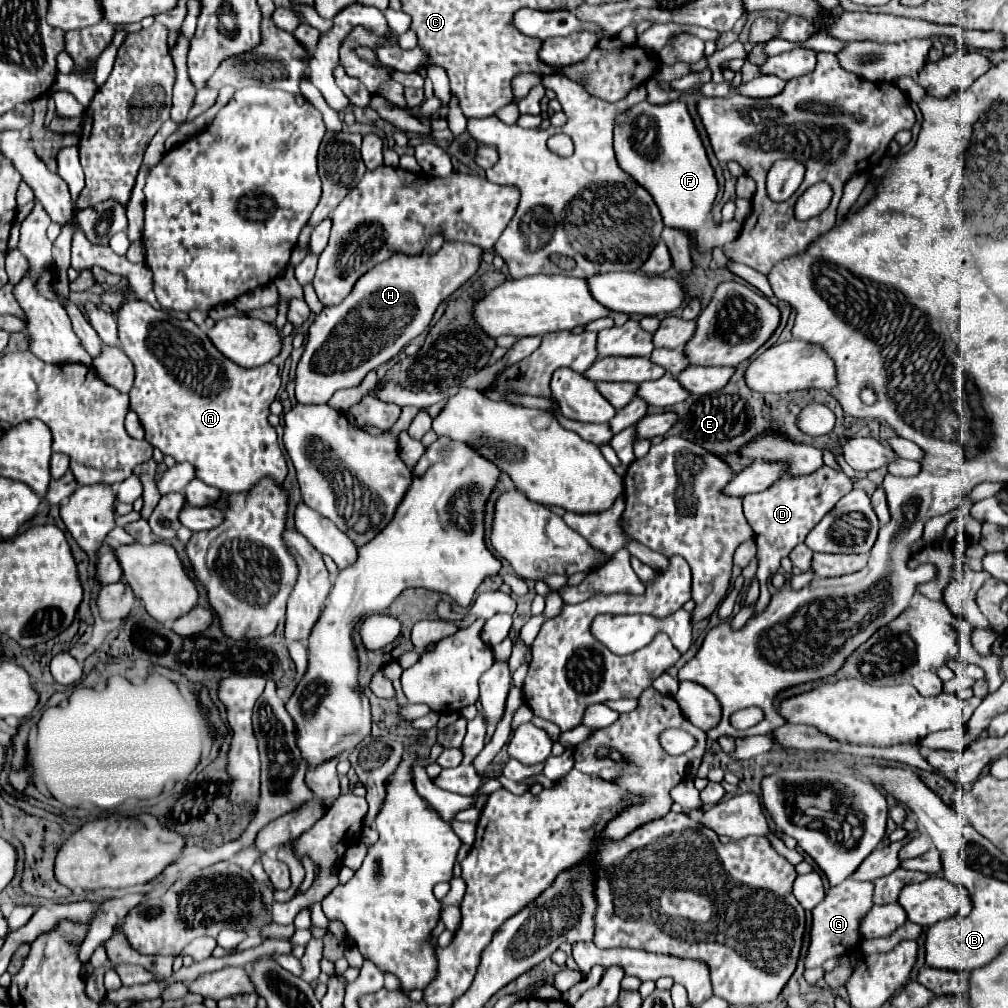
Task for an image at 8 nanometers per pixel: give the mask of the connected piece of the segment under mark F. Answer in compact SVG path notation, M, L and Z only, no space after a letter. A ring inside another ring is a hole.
M673 100L673 102L657 104L657 106L649 104L649 102L639 102L639 104L631 106L627 112L619 114L615 118L615 126L613 126L613 150L615 150L615 158L617 158L617 164L621 166L621 170L625 170L629 176L633 176L635 182L653 196L653 200L657 202L657 206L661 210L665 226L689 230L689 234L693 236L693 250L703 252L703 250L711 250L711 248L723 248L727 242L733 242L737 238L737 234L741 232L741 224L715 226L711 222L711 208L713 208L713 200L717 194L717 180L715 180L713 168L707 160L701 136L693 124L693 118L683 100ZM649 134L653 136L655 146L653 146L653 150L647 150L651 154L643 154L645 148L641 146L641 142Z

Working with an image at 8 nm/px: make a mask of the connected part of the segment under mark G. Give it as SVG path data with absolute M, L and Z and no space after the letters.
M847 878L847 882L841 882L835 888L827 890L825 902L813 910L813 928L811 928L811 946L809 954L805 958L807 968L821 966L825 960L835 956L845 956L853 952L859 944L859 924L861 916L867 916L867 910L873 908L874 885L871 882L857 882Z

